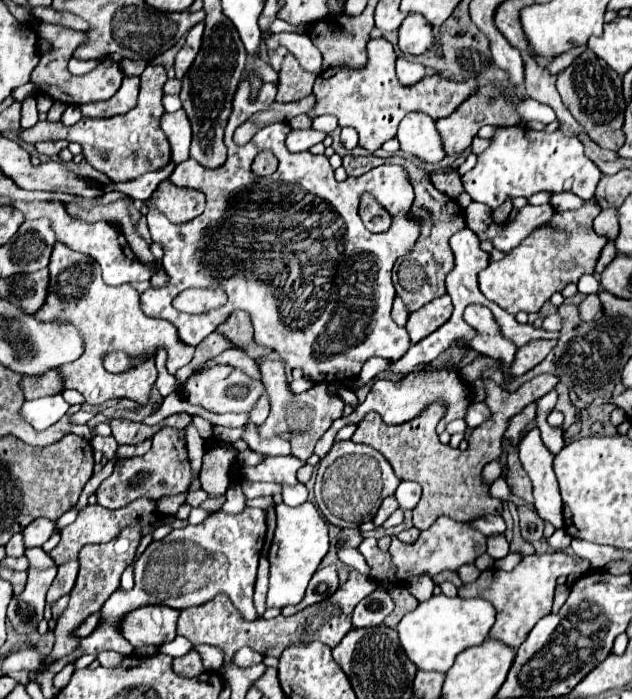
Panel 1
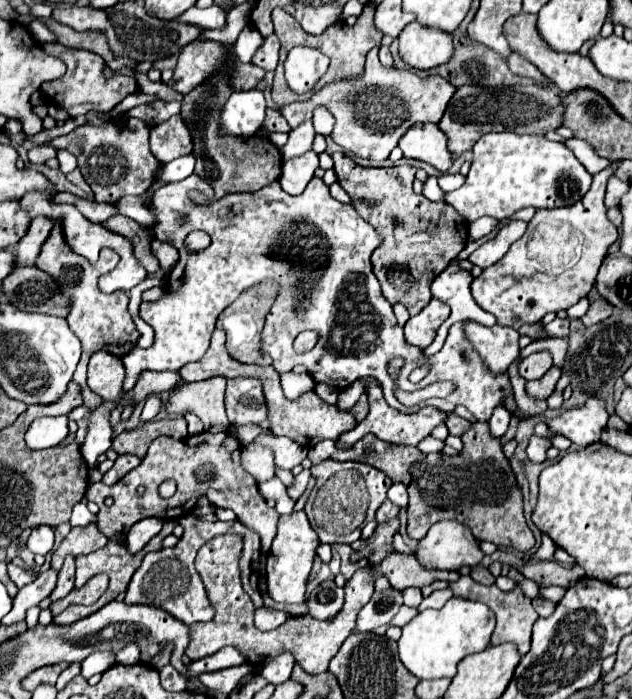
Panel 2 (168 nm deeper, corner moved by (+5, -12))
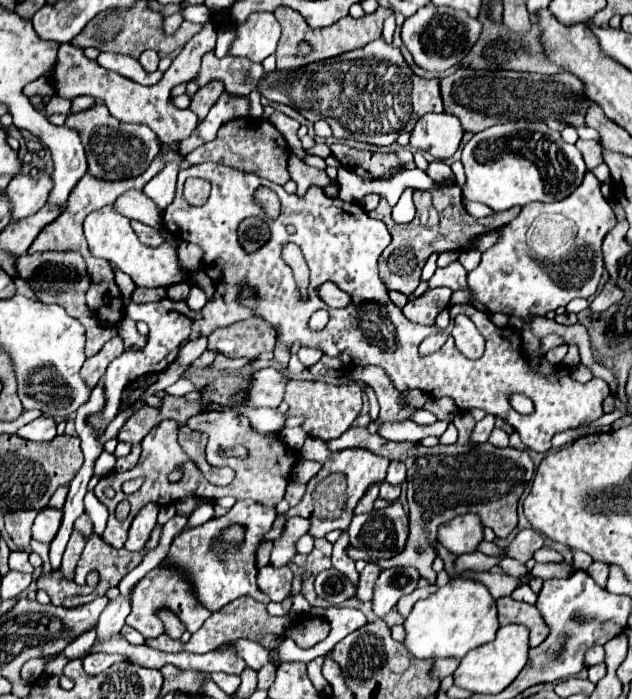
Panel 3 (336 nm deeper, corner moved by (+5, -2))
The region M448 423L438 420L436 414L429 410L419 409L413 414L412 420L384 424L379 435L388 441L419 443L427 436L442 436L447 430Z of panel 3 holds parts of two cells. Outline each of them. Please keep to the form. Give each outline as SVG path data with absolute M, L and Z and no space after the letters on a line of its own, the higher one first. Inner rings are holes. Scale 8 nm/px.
M419 409L413 414L412 421L421 425L432 425L438 422L438 417L429 410Z
M412 420L406 422L386 423L380 429L382 435L388 441L406 441L419 443L427 436L440 437L446 432L449 422L438 420L432 425L421 425Z

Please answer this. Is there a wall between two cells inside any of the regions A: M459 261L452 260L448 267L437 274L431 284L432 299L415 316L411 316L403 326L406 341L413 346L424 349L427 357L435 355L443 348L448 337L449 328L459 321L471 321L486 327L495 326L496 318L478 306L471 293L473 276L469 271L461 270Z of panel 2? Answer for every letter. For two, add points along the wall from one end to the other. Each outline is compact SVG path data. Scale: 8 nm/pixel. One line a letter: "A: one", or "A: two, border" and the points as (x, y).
A: two, border (433, 297), (441, 299), (450, 310), (436, 328), (432, 341), (424, 349)

